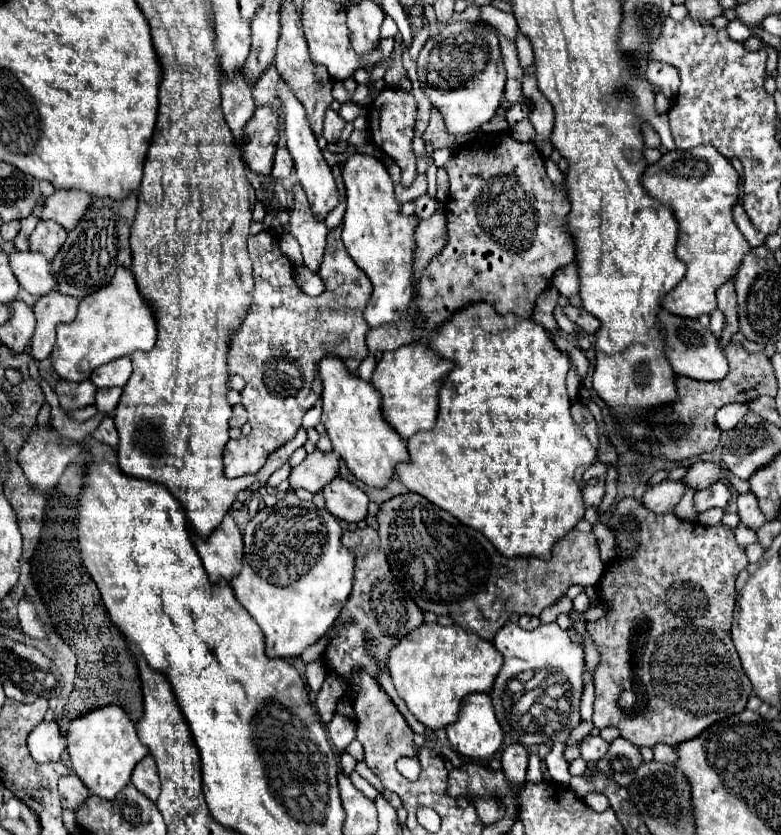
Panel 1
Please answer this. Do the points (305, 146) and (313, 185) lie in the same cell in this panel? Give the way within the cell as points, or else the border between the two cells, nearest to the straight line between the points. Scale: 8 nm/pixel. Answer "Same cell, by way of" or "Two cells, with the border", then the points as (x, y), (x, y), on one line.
Same cell, by way of (311, 166)

